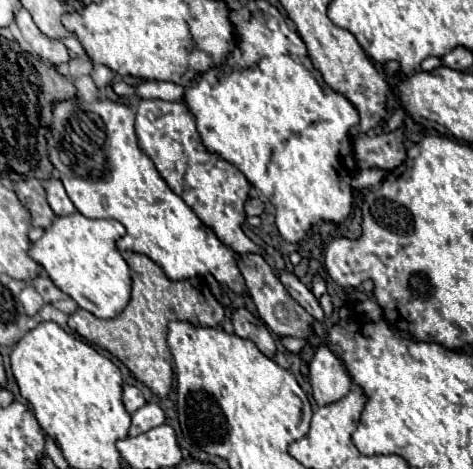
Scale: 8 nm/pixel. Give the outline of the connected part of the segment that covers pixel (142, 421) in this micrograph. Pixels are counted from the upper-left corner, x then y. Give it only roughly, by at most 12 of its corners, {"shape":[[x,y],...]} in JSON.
{"shape":[[147,402],[131,414],[129,436],[165,422],[163,410]]}

